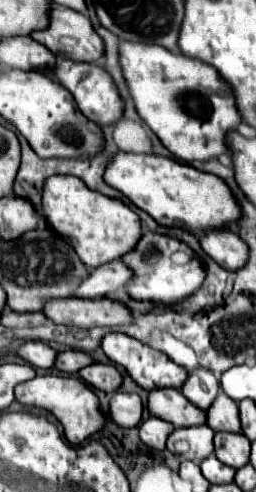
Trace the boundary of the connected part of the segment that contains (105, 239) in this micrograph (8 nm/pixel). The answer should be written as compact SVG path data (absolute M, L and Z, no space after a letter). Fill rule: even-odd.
M52 175L44 181L42 215L52 231L72 243L72 249L86 267L120 259L140 239L140 219L128 205L88 189L82 179L72 175Z

